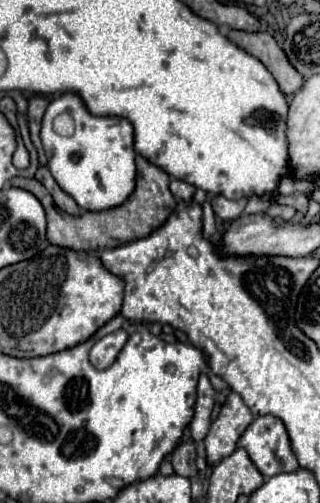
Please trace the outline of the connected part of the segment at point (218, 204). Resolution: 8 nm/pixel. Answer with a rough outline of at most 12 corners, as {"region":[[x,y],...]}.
{"region":[[225,196],[211,200],[215,216],[235,220],[243,212],[243,200],[227,200]]}

